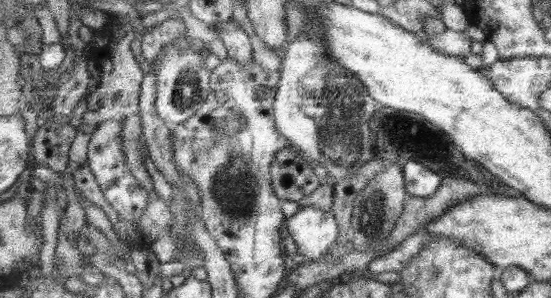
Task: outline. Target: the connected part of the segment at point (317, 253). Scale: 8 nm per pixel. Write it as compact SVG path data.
M299 208L285 223L308 262L321 259L338 241L340 229L332 209Z

